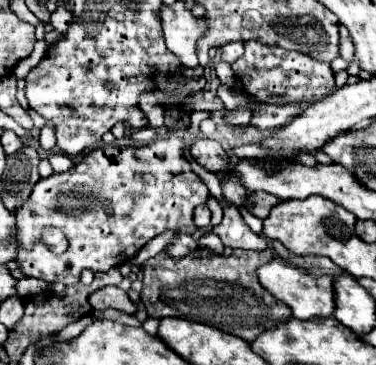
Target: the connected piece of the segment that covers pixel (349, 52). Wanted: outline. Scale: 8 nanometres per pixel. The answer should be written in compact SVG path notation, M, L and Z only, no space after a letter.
M341 25L339 27L339 33L341 33L341 39L339 39L339 57L343 57L345 61L353 61L353 41L351 41L351 35L347 33L347 29Z

